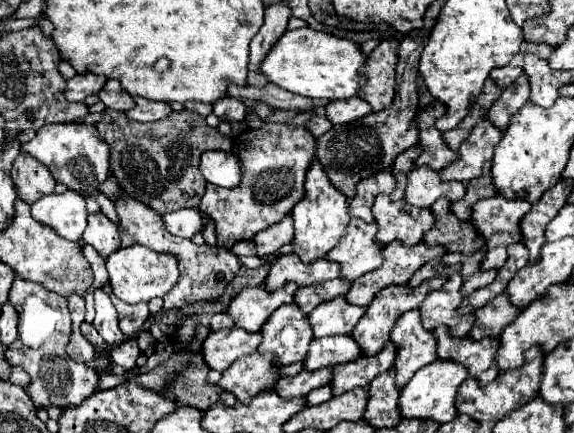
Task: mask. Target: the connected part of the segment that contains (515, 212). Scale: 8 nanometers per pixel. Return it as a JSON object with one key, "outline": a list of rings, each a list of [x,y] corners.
{"outline":[[[495,195],[495,197],[481,199],[479,203],[475,203],[471,221],[483,233],[483,237],[487,239],[487,253],[485,253],[485,259],[483,259],[483,269],[493,269],[493,267],[501,269],[507,263],[507,247],[511,243],[517,243],[517,241],[523,239],[519,223],[521,223],[523,215],[529,209],[531,209],[531,203],[527,199],[523,199],[523,197],[505,199],[503,195]]]}

